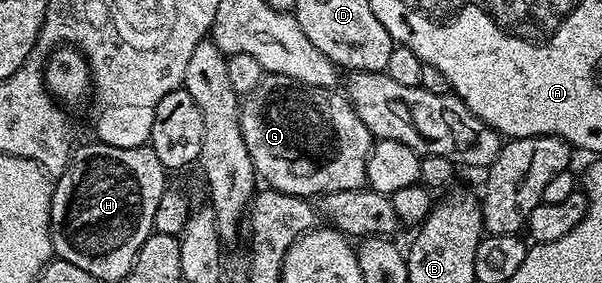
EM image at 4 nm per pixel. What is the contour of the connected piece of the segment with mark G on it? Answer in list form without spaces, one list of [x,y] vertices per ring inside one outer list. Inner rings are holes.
[[[269,74],[242,101],[241,132],[253,167],[266,187],[306,200],[366,185],[373,134],[359,120],[344,93],[308,86],[282,74]],[[317,150],[321,163],[317,166]]]

